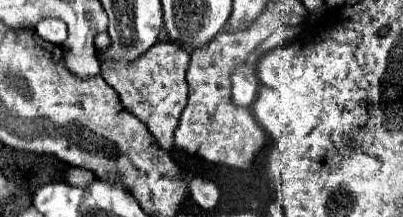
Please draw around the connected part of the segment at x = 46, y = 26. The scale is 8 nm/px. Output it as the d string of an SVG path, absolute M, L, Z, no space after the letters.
M44 18L42 22L38 22L36 32L52 44L62 44L66 40L66 24L58 18Z

